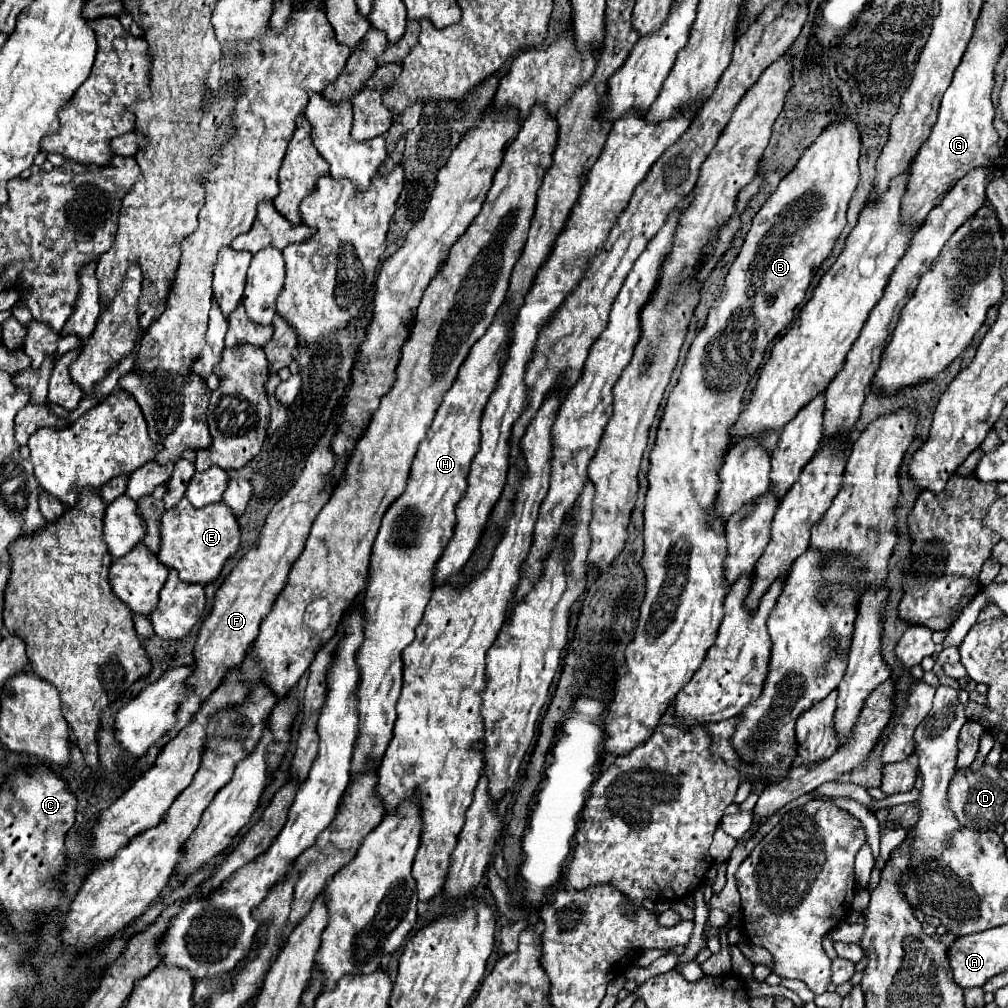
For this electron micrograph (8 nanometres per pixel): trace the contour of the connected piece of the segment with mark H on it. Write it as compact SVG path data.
M502 305L502 309L498 311L498 315L496 315L494 323L490 325L488 333L486 333L482 339L478 339L478 341L474 343L474 347L470 349L468 359L466 359L464 365L460 367L458 379L454 381L452 389L444 395L444 401L442 401L440 409L436 411L434 423L432 423L432 427L428 429L426 439L424 439L424 441L420 443L420 447L418 447L418 453L416 453L416 459L414 459L414 463L412 463L412 471L410 471L410 479L408 479L406 491L390 505L390 509L386 511L386 515L384 515L384 519L382 519L382 527L380 527L380 531L378 531L378 537L376 537L376 543L374 543L374 549L372 549L374 559L370 559L370 575L368 575L368 587L366 587L366 599L364 599L364 617L366 617L364 641L362 641L362 645L360 645L358 651L356 651L356 667L358 667L358 671L360 671L360 685L358 685L358 693L356 693L356 697L358 697L358 705L356 705L356 711L358 711L358 739L356 739L356 747L354 747L354 755L352 755L352 767L350 767L352 779L354 779L358 773L364 773L364 769L368 769L368 767L372 769L372 765L378 767L380 761L382 761L382 757L384 757L384 751L386 751L386 747L388 747L388 743L390 743L390 739L392 739L392 729L394 729L394 721L396 721L396 701L398 701L400 689L402 689L402 651L414 641L414 629L420 625L422 615L424 615L424 607L428 605L430 595L432 595L432 589L434 589L436 563L438 563L438 559L442 557L442 553L444 553L444 549L446 549L446 545L448 545L448 541L452 539L452 533L454 533L454 525L456 525L456 513L454 513L454 509L456 509L458 501L462 499L462 495L464 495L464 491L466 491L466 477L468 477L468 471L470 471L470 463L472 463L472 459L474 459L474 455L478 453L478 447L480 447L480 417L482 417L482 411L484 411L484 407L486 407L486 403L488 403L488 397L490 397L492 391L496 389L496 383L498 383L498 377L500 377L500 363L502 363L502 359L506 357L506 345L508 345L508 337L510 337L510 319L512 319L512 315L510 315L508 305Z

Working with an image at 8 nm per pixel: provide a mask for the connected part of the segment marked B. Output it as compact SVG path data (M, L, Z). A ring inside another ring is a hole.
M836 121L836 125L832 125L832 129L824 129L822 135L812 143L812 147L808 147L808 151L800 157L800 161L796 163L796 167L780 181L778 189L770 195L770 199L762 205L762 209L756 213L752 227L746 235L746 241L742 245L740 255L736 257L736 261L732 263L724 287L720 289L720 297L712 303L708 319L702 327L702 331L696 335L694 343L690 345L690 351L686 355L678 385L670 391L666 407L664 407L664 415L660 419L660 427L658 427L658 435L656 435L656 445L650 453L650 471L648 471L648 493L646 493L646 507L644 507L644 557L640 561L644 575L646 575L646 595L644 601L640 605L640 619L638 619L638 627L634 633L634 639L628 643L626 647L626 675L620 677L614 683L614 693L612 693L612 701L608 703L608 709L604 713L604 753L612 753L616 757L620 755L628 755L632 749L636 749L638 745L642 745L644 741L648 741L654 733L654 729L660 723L660 717L666 713L666 709L674 703L678 691L692 679L692 675L696 673L696 669L702 665L706 651L712 647L716 633L718 633L718 625L722 621L722 603L724 597L730 589L730 585L724 581L724 525L720 523L720 519L714 515L714 501L716 501L716 489L718 489L718 471L720 465L724 463L724 451L728 447L728 429L736 423L742 407L744 407L744 391L748 387L748 381L752 379L752 375L758 371L758 367L762 365L764 359L764 351L768 347L768 343L784 329L790 325L790 321L794 319L794 309L804 301L806 291L810 287L812 277L816 275L818 267L822 265L822 261L832 253L832 247L838 239L838 235L842 233L844 225L846 225L846 209L848 209L848 201L858 185L858 157L860 157L860 133L856 133L856 127L852 125L852 121Z

